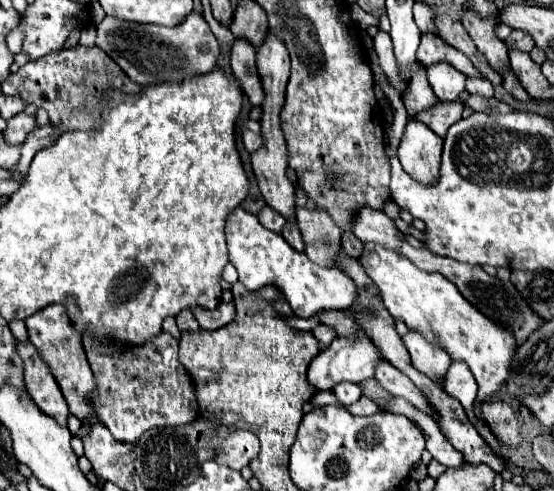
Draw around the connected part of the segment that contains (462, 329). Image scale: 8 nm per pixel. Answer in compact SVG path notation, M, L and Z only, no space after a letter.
M367 244L359 264L377 286L379 298L393 318L401 318L411 330L423 332L429 340L441 342L453 360L463 360L471 368L479 384L479 400L499 390L509 376L509 364L515 354L511 332L503 332L503 328L491 324L487 316L479 314L445 276L423 272L409 258L387 250L381 244Z

